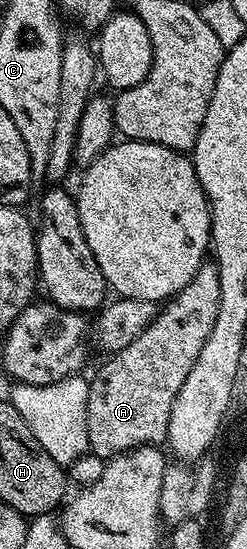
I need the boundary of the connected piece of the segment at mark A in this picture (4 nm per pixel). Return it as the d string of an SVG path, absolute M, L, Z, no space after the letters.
M206 262L200 270L175 295L164 301L157 316L139 334L133 342L123 350L112 353L109 360L89 380L87 398L87 436L89 449L96 456L112 459L121 452L145 444L154 446L166 441L167 426L170 424L171 407L175 398L187 382L187 374L191 374L191 366L195 366L195 358L199 358L199 350L203 350L203 342L211 335L215 326L215 318L219 314L219 270L216 263Z

